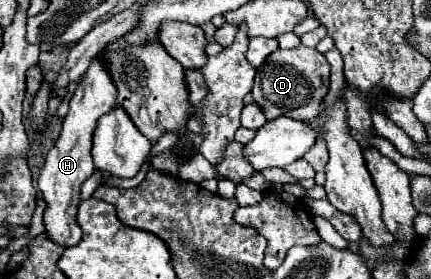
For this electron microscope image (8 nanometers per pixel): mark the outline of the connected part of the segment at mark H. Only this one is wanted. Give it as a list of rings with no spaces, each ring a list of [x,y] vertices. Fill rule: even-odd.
[[[94,57],[88,71],[80,77],[80,83],[70,99],[70,111],[64,119],[62,133],[56,145],[48,151],[46,163],[40,169],[38,177],[38,189],[42,191],[42,197],[46,201],[44,229],[48,233],[48,239],[60,247],[72,247],[82,239],[82,229],[76,221],[76,213],[80,205],[80,187],[94,173],[94,163],[90,155],[92,133],[98,117],[110,113],[114,107],[116,107],[116,87],[112,85],[108,73],[104,73],[104,67],[100,67],[100,59]]]

